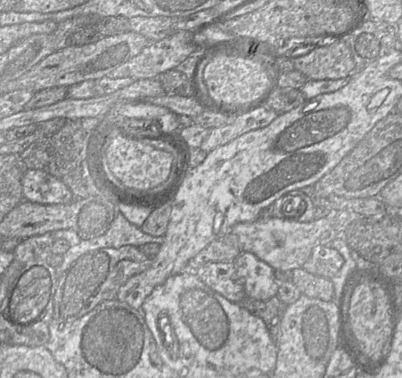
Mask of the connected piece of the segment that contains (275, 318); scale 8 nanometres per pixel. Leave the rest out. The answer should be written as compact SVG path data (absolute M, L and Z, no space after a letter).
M274 296L266 301L245 297L239 304L252 315L263 320L273 343L278 347L278 334L287 305L278 296Z

